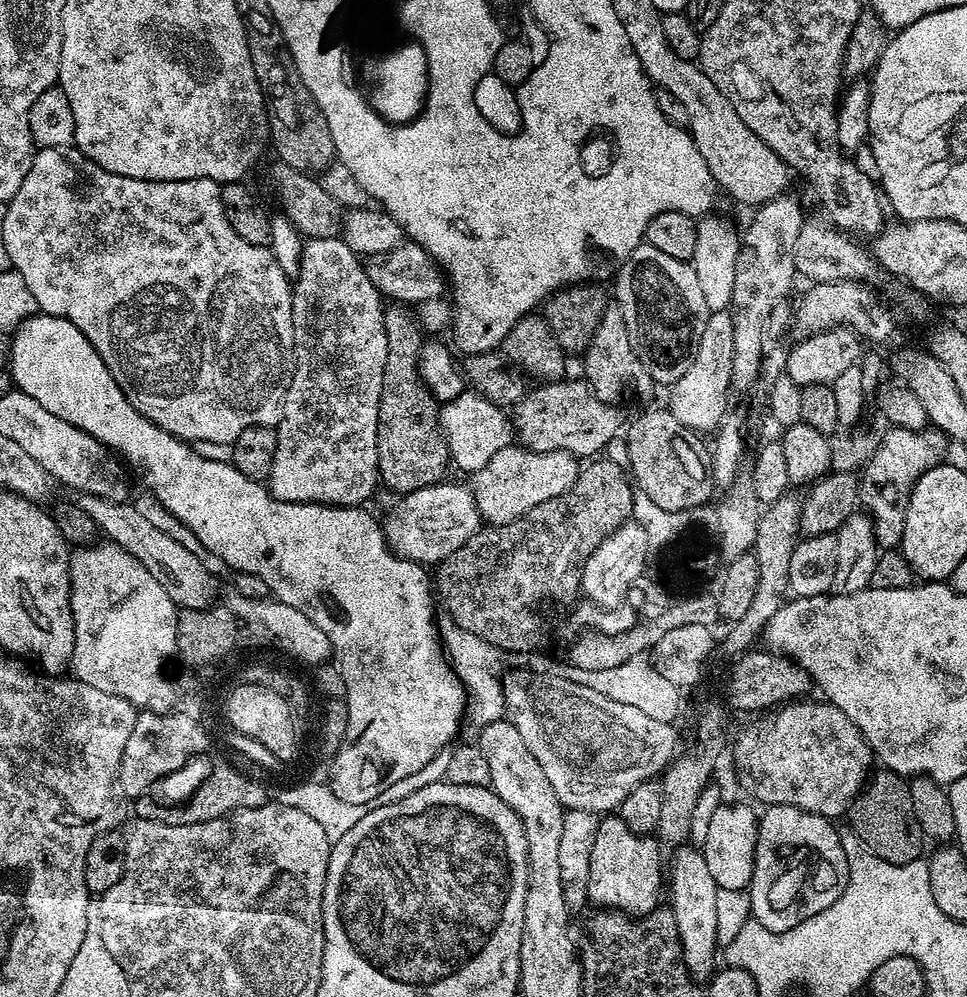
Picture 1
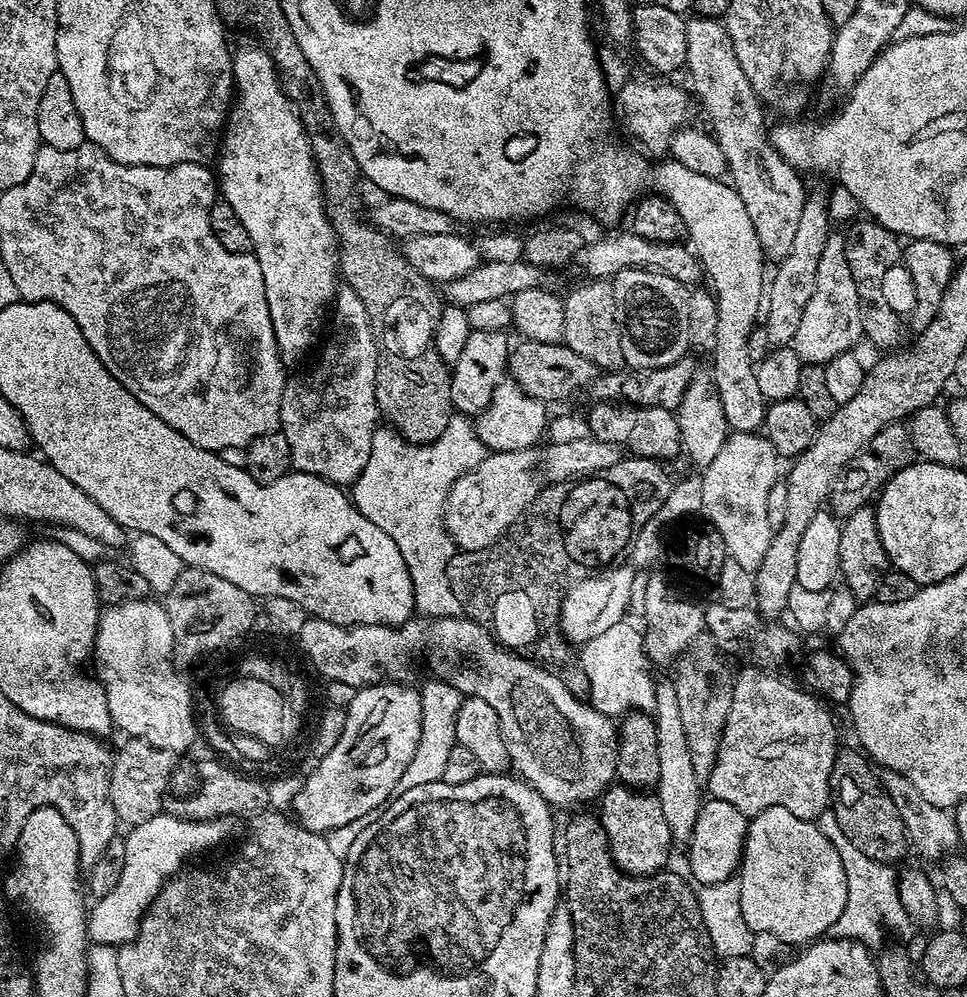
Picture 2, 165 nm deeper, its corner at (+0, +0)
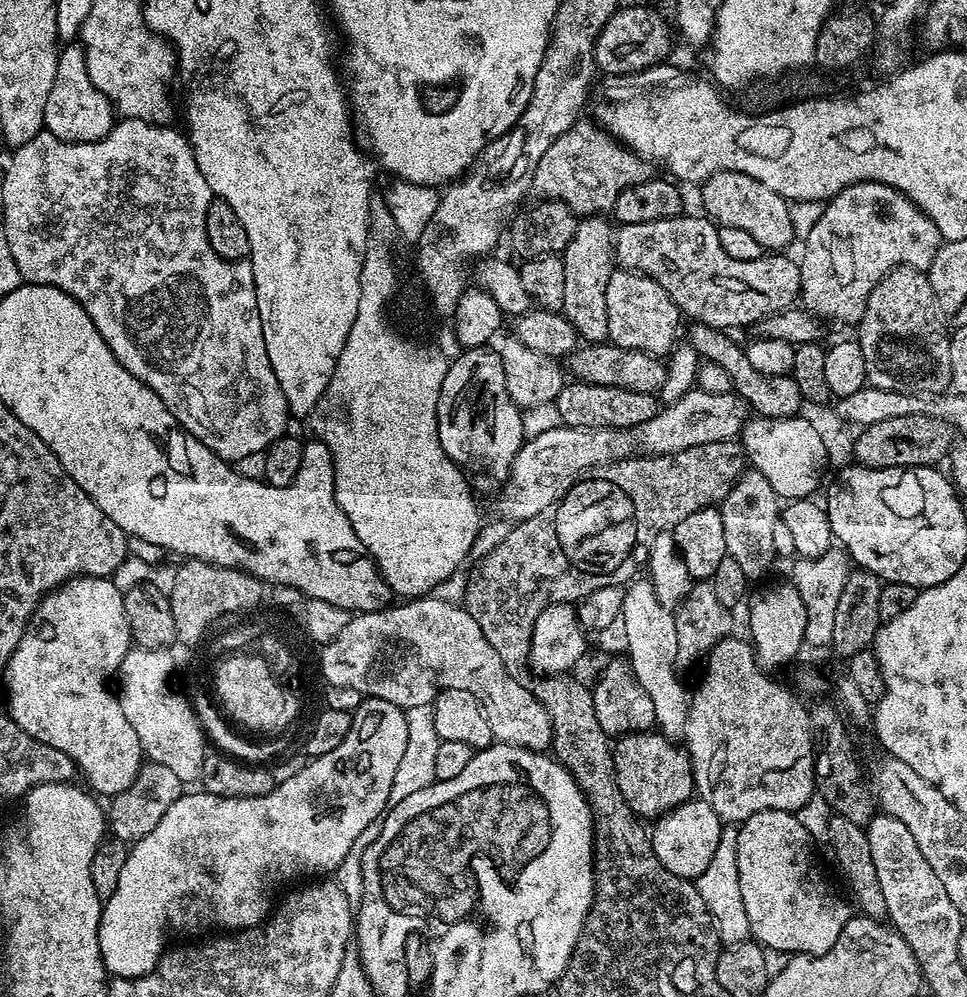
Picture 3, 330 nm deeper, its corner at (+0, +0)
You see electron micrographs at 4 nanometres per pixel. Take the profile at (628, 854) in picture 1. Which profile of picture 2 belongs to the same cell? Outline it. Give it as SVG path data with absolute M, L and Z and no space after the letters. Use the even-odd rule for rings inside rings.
M612 786L599 797L599 804L600 825L606 830L612 857L621 870L629 876L653 876L669 867L668 855L672 852L674 841L670 826L666 826L660 799L655 794Z

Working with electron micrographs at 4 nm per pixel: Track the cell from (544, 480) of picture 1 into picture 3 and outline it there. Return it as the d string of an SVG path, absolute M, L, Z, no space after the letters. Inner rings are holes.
M694 387L672 404L663 405L650 422L642 422L642 426L635 428L634 444L643 455L665 456L678 450L690 450L690 446L735 440L744 431L744 422L749 416L748 405L735 392L706 394Z

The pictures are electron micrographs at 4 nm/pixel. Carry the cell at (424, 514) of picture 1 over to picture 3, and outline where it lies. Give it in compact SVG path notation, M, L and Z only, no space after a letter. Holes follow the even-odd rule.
M555 427L538 433L533 440L532 437L525 439L514 458L512 471L506 481L508 492L512 495L508 508L512 511L513 521L519 522L534 518L534 514L542 514L542 510L572 491L577 480L585 474L633 455L634 436L631 431L619 428Z

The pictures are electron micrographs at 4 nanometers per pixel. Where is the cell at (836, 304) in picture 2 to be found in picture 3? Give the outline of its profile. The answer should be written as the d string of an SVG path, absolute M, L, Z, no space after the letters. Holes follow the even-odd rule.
M863 180L857 184L851 184L843 188L836 196L824 204L824 213L822 218L818 218L818 222L814 226L814 230L810 230L810 234L803 237L804 257L799 257L800 265L800 294L799 299L802 301L803 307L812 312L813 315L819 317L824 322L829 320L837 320L840 324L859 325L860 320L864 317L866 310L866 302L870 298L870 290L874 290L874 286L878 286L878 282L884 276L888 275L891 268L903 266L905 268L919 268L926 270L934 262L934 256L938 254L942 243L942 237L938 226L934 226L934 222L930 222L930 218L922 211L914 202L910 202L910 198L906 198L906 194L902 194L896 188L891 188L888 184L879 184L873 180Z

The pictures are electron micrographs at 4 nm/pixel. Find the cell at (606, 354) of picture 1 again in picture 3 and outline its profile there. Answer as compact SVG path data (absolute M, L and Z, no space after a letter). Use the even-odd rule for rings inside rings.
M607 215L585 216L574 230L574 238L562 253L566 279L562 293L562 315L574 326L581 341L599 344L608 340L606 286L614 271L614 224Z

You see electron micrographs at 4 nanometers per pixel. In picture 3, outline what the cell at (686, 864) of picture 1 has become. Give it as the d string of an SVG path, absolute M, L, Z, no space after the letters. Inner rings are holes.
M636 578L627 585L625 594L625 602L623 614L626 620L626 659L628 664L634 670L634 678L638 678L638 682L646 690L646 694L652 701L654 706L654 714L656 715L656 728L667 738L667 740L679 741L686 730L686 722L688 721L688 701L690 699L689 689L684 689L682 681L676 677L678 665L678 626L676 625L676 617L673 609L662 606L658 602L658 597L654 592L654 586L648 578Z

